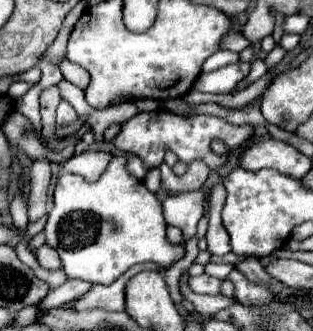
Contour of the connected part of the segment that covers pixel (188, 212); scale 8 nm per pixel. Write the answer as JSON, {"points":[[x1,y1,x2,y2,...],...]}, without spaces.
{"points":[[202,188,192,190,192,192,182,192,172,198,166,198,162,202,164,208,164,218,168,224,182,228,184,240,192,238,196,234,196,224,204,214,204,204,206,204,206,192]]}

